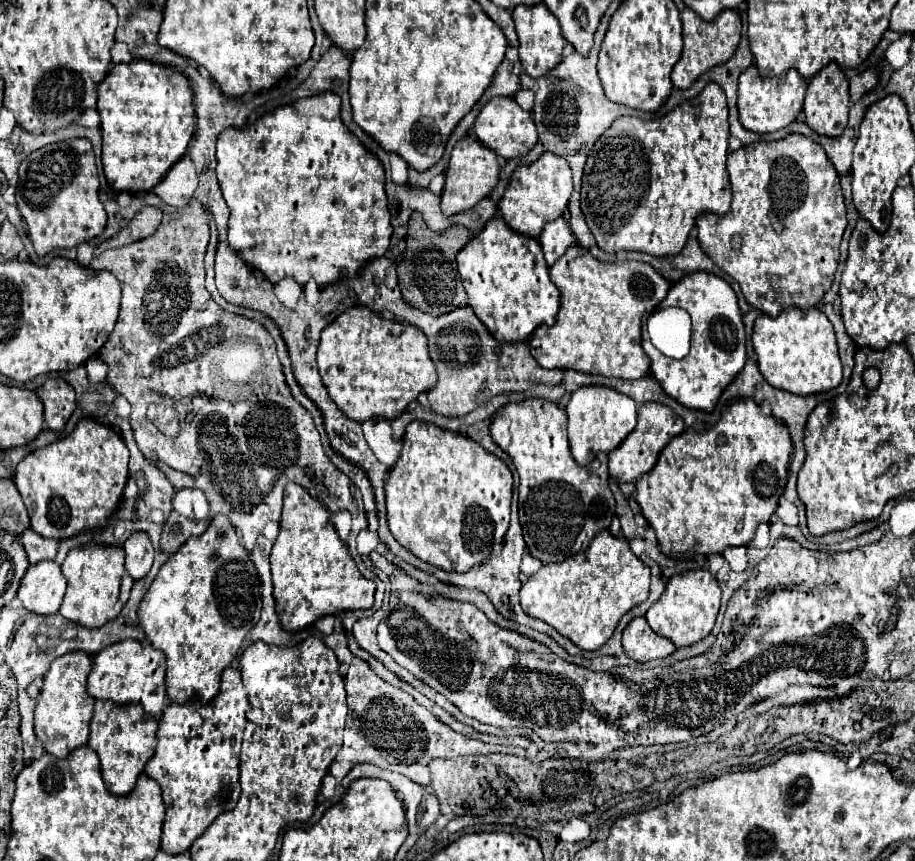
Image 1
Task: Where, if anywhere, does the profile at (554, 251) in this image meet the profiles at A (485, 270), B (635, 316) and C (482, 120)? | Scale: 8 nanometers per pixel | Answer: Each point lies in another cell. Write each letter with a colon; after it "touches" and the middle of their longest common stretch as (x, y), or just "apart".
A: touches (542, 252)
B: touches (563, 253)
C: apart

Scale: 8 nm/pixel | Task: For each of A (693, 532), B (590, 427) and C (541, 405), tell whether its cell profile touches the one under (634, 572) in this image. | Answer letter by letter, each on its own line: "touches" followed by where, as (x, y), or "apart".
A: apart
B: apart
C: touches (579, 551)

